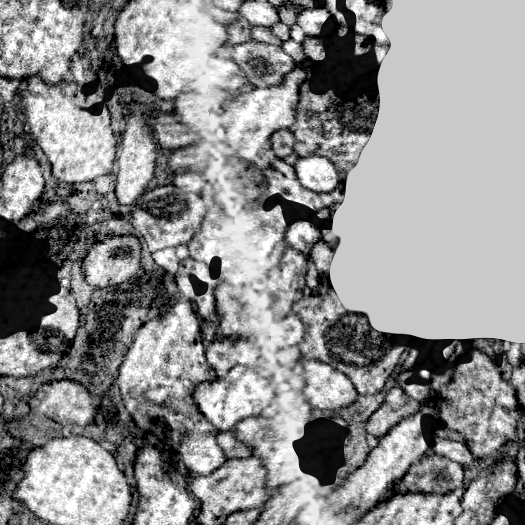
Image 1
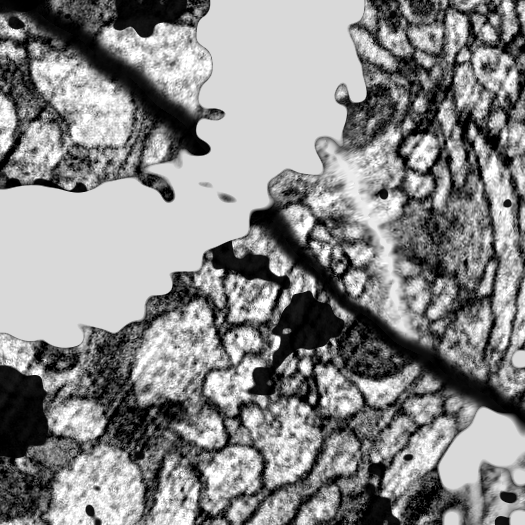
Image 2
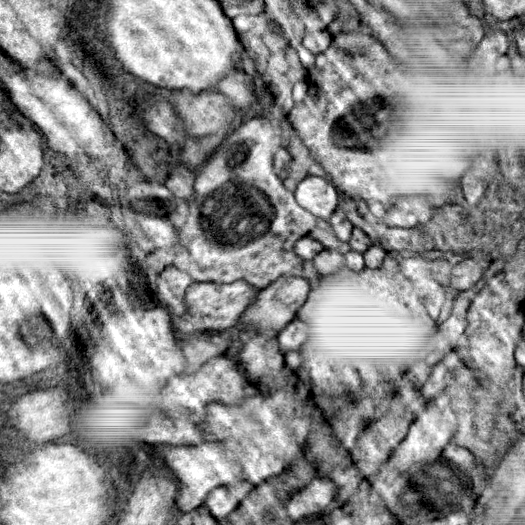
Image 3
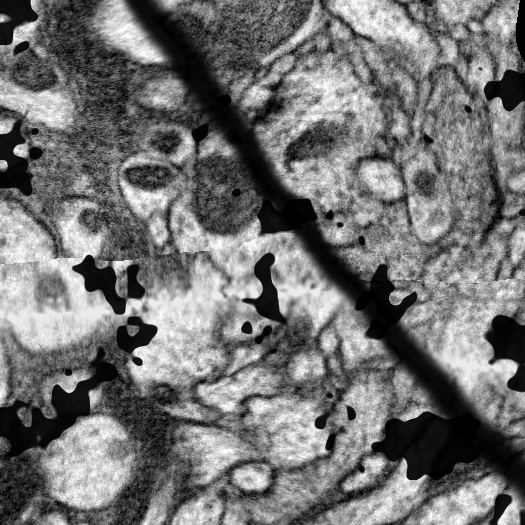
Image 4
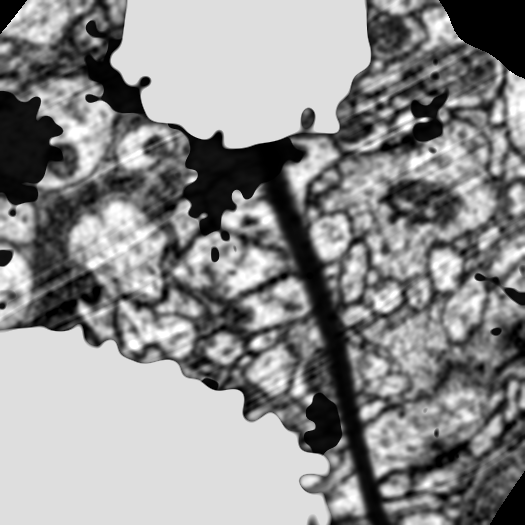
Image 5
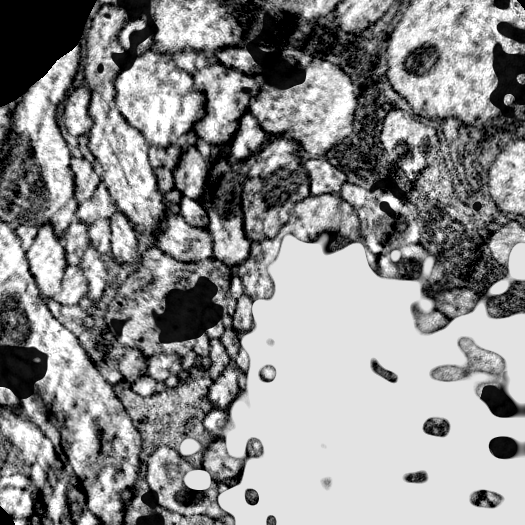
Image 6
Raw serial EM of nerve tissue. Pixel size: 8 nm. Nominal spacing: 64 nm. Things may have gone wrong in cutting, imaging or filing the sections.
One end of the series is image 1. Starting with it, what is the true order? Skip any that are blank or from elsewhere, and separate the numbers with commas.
1, 2, 3, 5, 4, 6

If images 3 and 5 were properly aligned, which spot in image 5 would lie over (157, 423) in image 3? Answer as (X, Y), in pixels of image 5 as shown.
(102, 318)

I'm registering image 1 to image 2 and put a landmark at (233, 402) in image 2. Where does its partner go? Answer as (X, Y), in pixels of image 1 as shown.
(220, 420)

